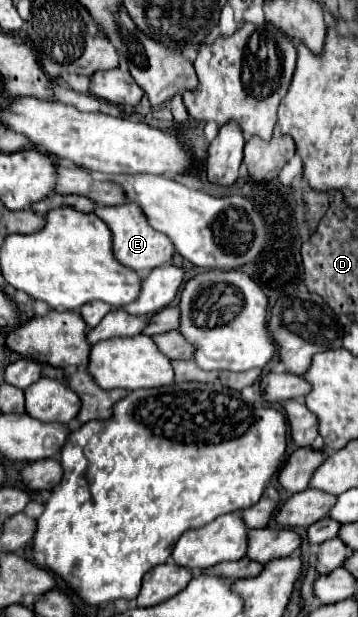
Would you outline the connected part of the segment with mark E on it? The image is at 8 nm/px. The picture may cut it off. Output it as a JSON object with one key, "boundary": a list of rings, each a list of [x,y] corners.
{"boundary":[[[123,203],[123,205],[117,205],[117,207],[97,205],[93,209],[93,213],[99,219],[103,219],[105,225],[111,229],[111,233],[113,233],[113,255],[125,267],[129,267],[137,273],[149,273],[151,269],[165,265],[173,257],[173,243],[169,241],[169,237],[157,233],[145,221],[145,215],[141,213],[141,209],[135,203]]]}

